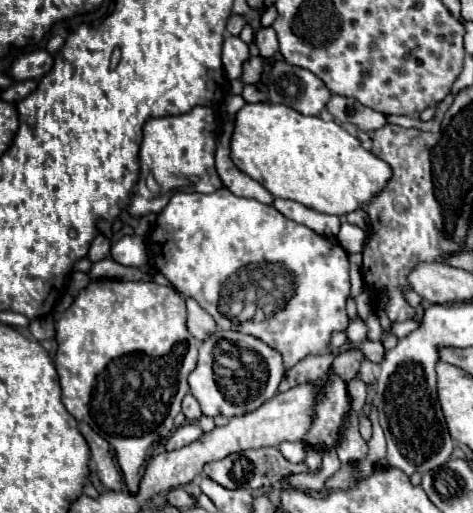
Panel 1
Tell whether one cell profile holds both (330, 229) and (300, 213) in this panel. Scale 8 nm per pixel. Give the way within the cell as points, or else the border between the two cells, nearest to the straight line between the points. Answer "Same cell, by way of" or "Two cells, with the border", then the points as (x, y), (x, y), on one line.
Same cell, by way of (330, 220)

